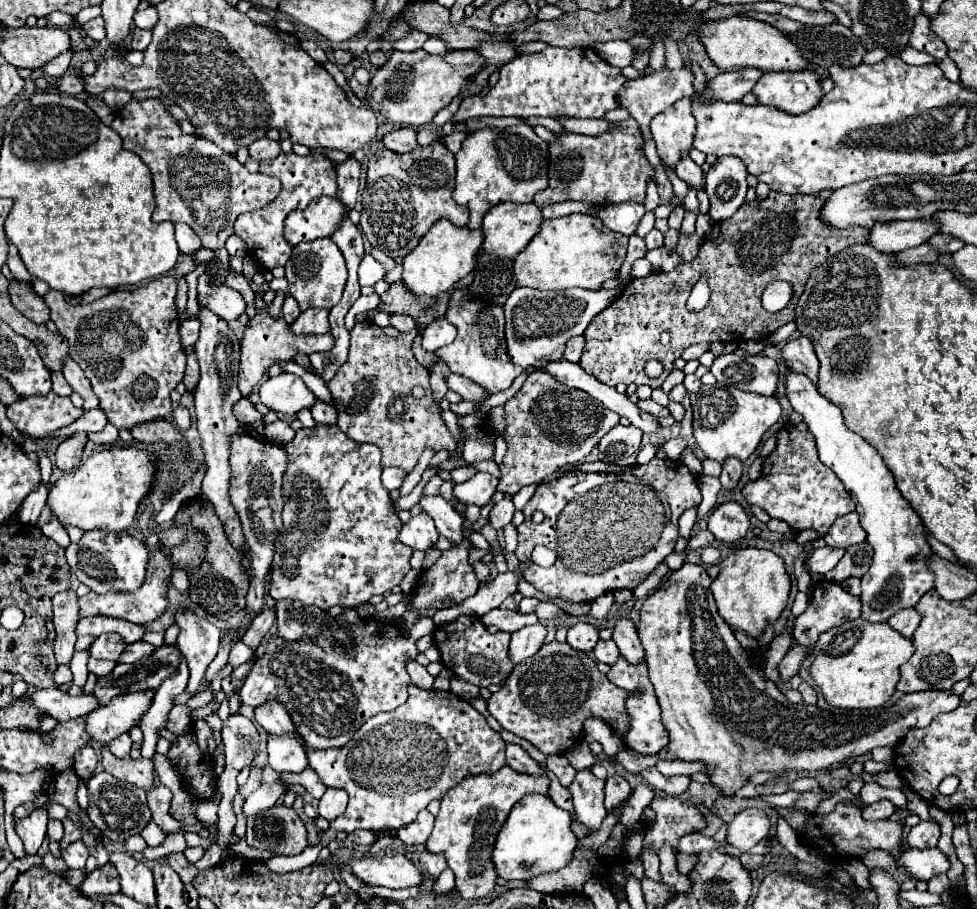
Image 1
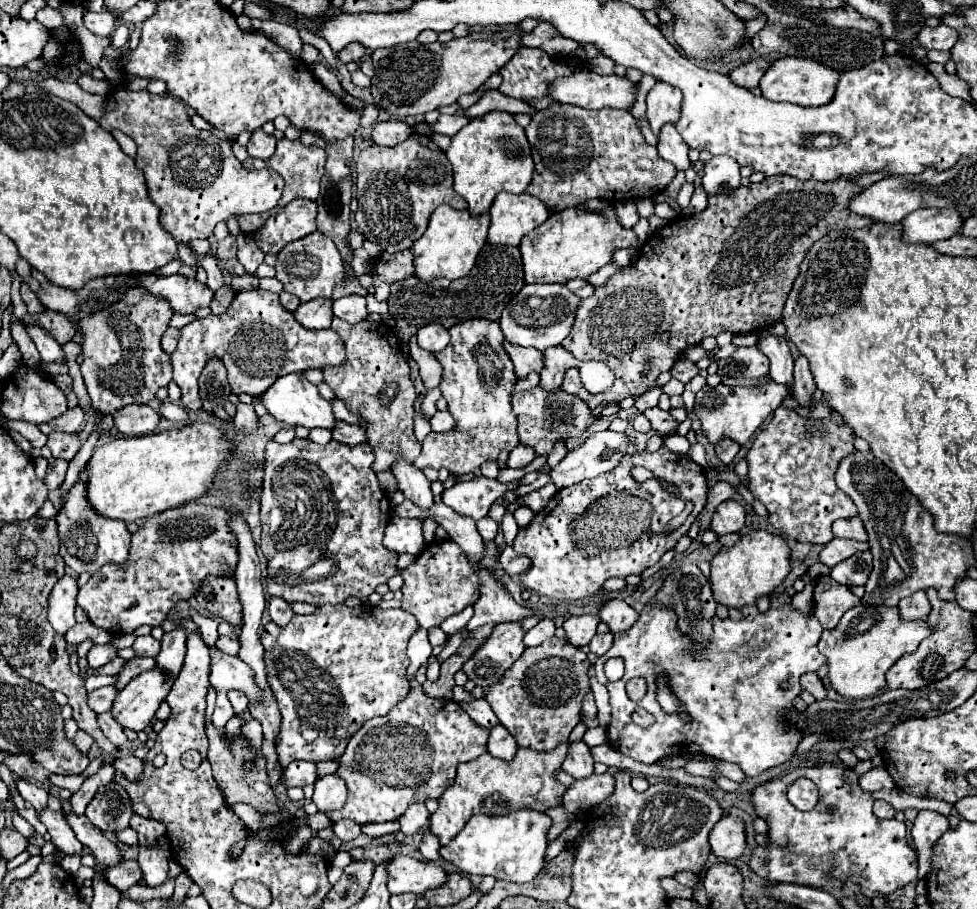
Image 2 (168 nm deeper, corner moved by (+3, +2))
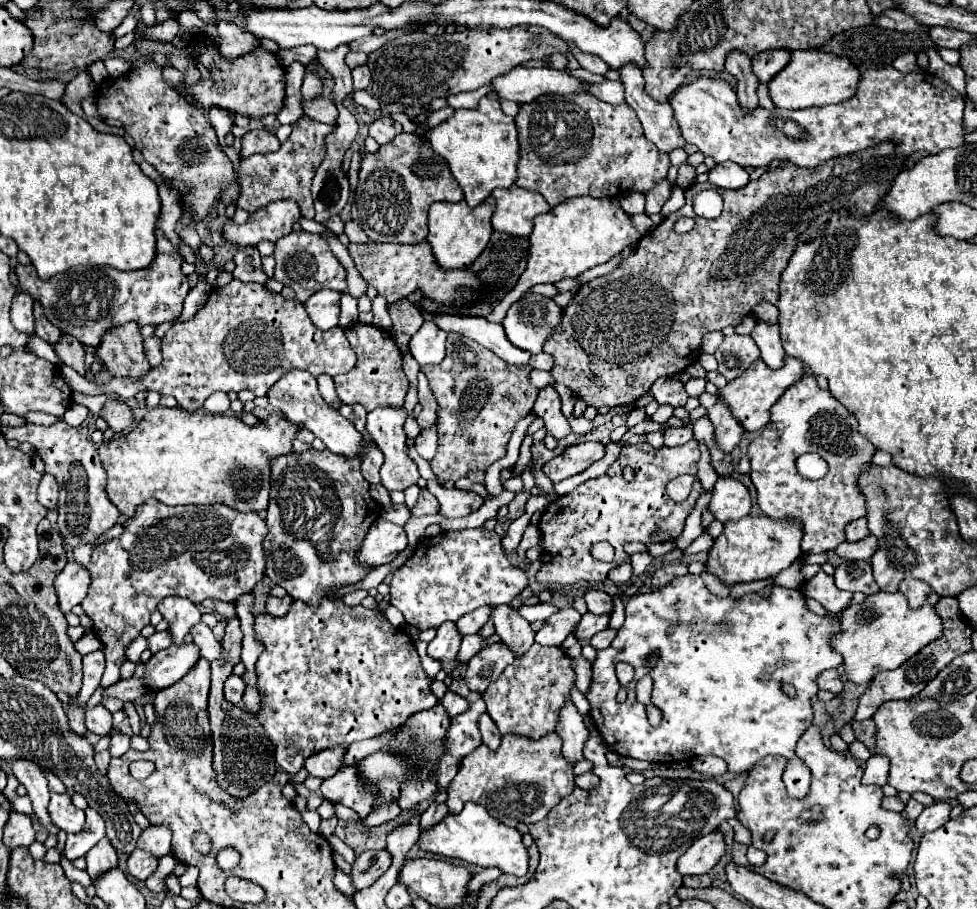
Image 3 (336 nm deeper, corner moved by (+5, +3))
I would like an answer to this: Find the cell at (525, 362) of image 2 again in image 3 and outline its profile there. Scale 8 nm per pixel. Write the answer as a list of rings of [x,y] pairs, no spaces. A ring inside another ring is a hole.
[[[422,313],[426,321],[434,321],[446,333],[460,333],[486,349],[494,351],[500,359],[508,361],[510,365],[528,363],[530,353],[514,347],[504,327],[498,323],[488,323],[484,317],[466,317],[466,315],[436,315],[436,313]]]

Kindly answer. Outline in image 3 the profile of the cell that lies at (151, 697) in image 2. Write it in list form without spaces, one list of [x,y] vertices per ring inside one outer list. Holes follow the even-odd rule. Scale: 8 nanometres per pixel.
[[[170,645],[168,649],[154,653],[154,657],[146,665],[144,681],[152,691],[160,691],[164,687],[174,685],[182,679],[200,659],[200,649],[192,645]]]

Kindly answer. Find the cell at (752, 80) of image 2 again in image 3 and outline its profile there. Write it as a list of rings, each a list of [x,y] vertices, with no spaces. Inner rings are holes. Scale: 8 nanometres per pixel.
[[[768,49],[752,59],[752,69],[762,83],[768,83],[790,61],[790,49]]]

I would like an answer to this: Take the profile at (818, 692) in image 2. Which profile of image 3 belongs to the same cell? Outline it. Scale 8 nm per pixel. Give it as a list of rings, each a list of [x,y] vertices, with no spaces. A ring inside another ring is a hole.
[[[828,669],[828,671],[824,671],[824,673],[818,677],[818,685],[820,685],[820,689],[832,691],[834,695],[838,695],[838,693],[844,691],[844,683],[842,683],[840,673],[838,673],[836,669]]]

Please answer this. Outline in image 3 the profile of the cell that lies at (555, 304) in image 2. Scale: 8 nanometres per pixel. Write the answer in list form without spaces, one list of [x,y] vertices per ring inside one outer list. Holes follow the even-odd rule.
[[[528,293],[510,307],[502,325],[512,345],[534,355],[542,351],[544,341],[560,325],[560,319],[562,309],[550,297]]]

